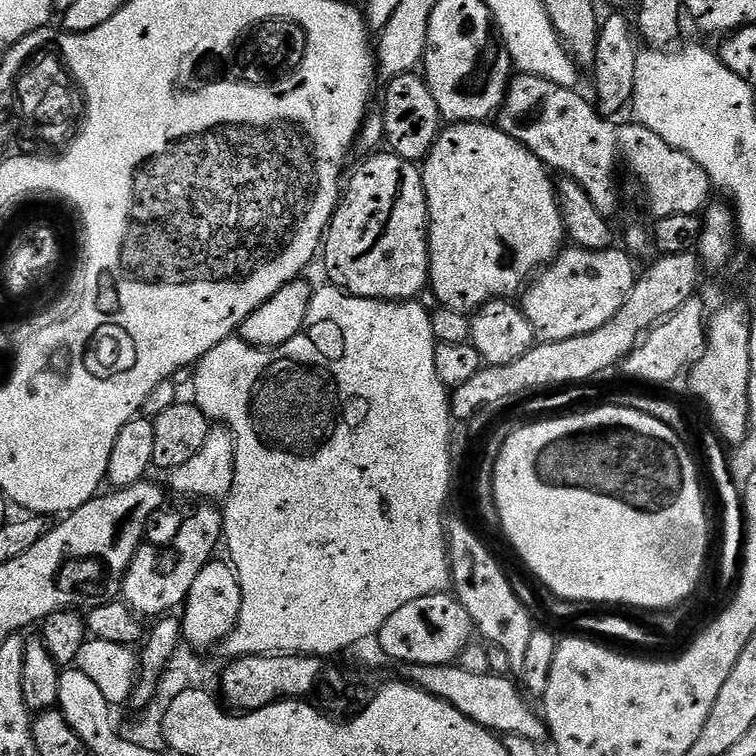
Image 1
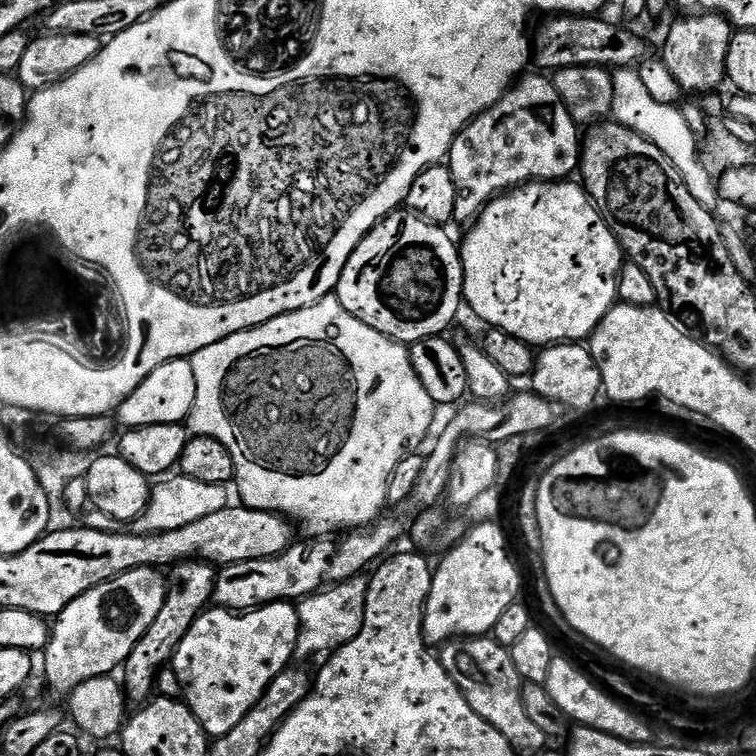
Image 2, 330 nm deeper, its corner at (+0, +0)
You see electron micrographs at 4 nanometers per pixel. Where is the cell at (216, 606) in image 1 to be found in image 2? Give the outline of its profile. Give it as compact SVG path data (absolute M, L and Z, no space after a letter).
M277 602L263 604L261 608L254 608L250 612L234 612L227 608L209 607L203 614L196 617L194 626L182 638L182 642L172 655L170 668L178 676L178 688L182 690L182 699L198 718L209 737L224 736L266 694L270 682L278 678L284 668L293 663L296 656L296 643L300 633L300 619L296 613L296 604L292 602Z

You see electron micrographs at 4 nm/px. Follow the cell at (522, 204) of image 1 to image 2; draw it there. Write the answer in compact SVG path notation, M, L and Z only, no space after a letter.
M529 182L519 188L511 189L490 201L467 229L468 237L459 245L460 261L464 263L464 298L463 303L472 307L472 312L480 320L485 320L488 328L506 330L506 334L514 334L514 338L522 338L522 342L533 346L550 344L574 344L584 342L600 325L602 318L618 302L618 278L620 268L626 262L624 249L620 247L618 238L610 230L604 215L596 209L596 203L584 191L579 183L573 182Z

